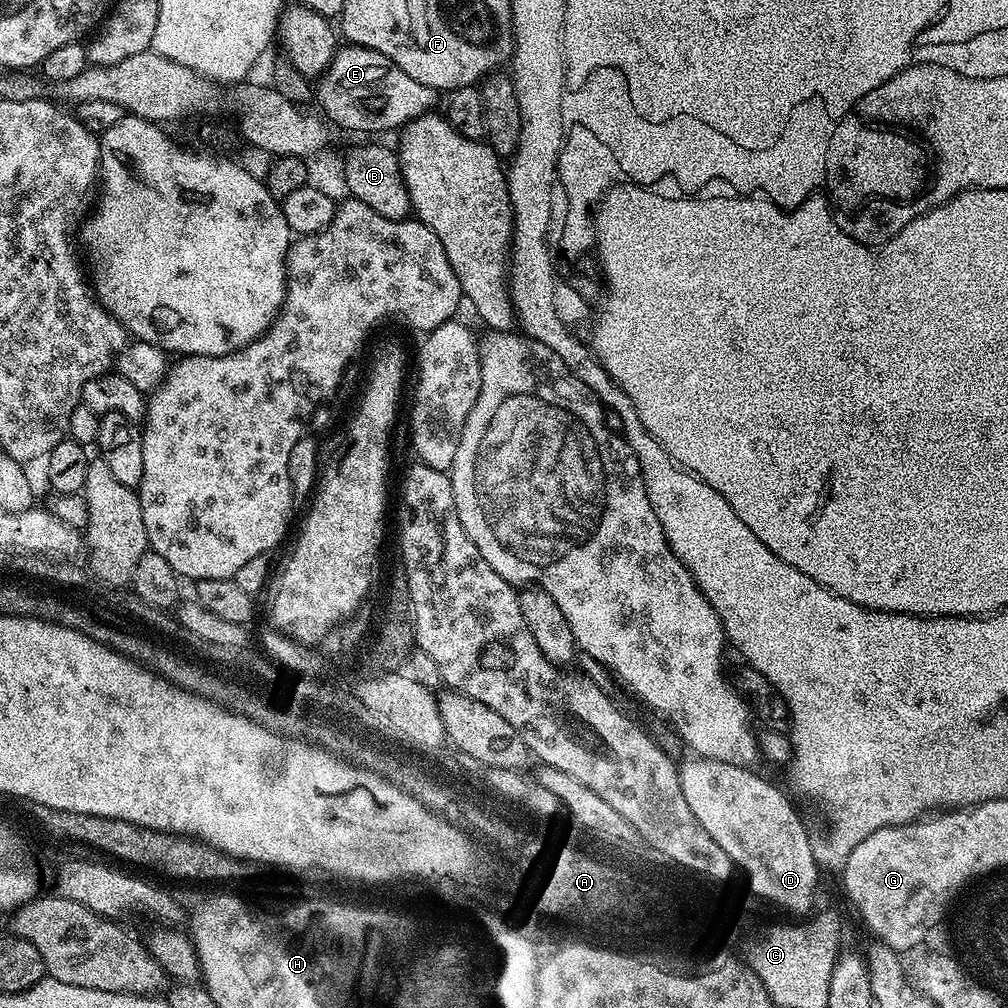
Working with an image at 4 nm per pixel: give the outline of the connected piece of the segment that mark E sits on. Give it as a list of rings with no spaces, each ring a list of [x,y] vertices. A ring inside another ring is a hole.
[[[356,45],[339,47],[331,65],[319,77],[316,100],[319,109],[335,126],[352,132],[380,132],[399,129],[433,108],[433,89],[426,87],[382,54]]]

